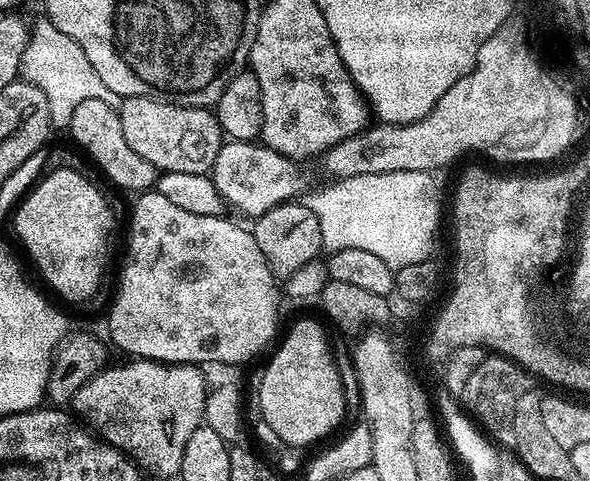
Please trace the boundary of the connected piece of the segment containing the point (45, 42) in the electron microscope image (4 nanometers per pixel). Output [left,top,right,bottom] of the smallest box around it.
[20,18,108,122]

